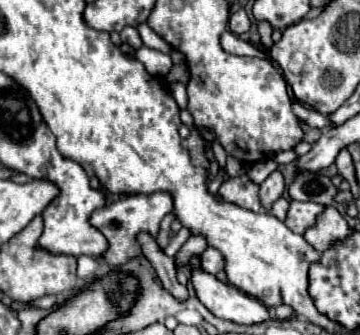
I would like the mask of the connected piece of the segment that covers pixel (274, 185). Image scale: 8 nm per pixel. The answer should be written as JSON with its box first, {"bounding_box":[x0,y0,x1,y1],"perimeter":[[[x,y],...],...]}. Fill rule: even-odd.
{"bounding_box":[259,172,285,214],"perimeter":[[[273,172],[273,174],[269,174],[269,178],[267,178],[259,188],[261,188],[261,190],[259,190],[261,206],[263,206],[263,210],[265,210],[267,214],[271,214],[271,206],[273,206],[273,202],[275,202],[277,198],[281,198],[283,188],[285,188],[285,184],[283,184],[283,176],[281,176],[279,172]]]}

